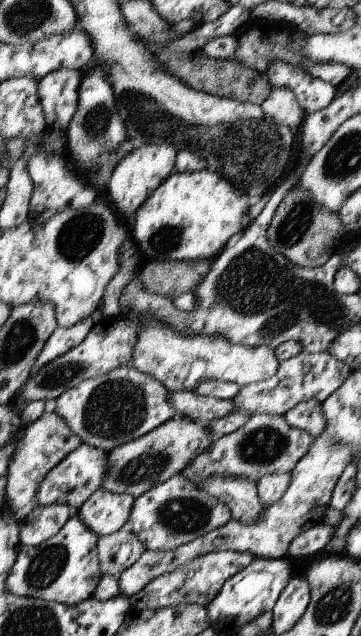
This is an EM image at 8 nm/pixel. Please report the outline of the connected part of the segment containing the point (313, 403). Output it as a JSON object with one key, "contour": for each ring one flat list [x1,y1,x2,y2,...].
{"contour":[[319,399,300,402,283,416,288,426,307,431,313,438,318,437,324,431,325,419]]}

